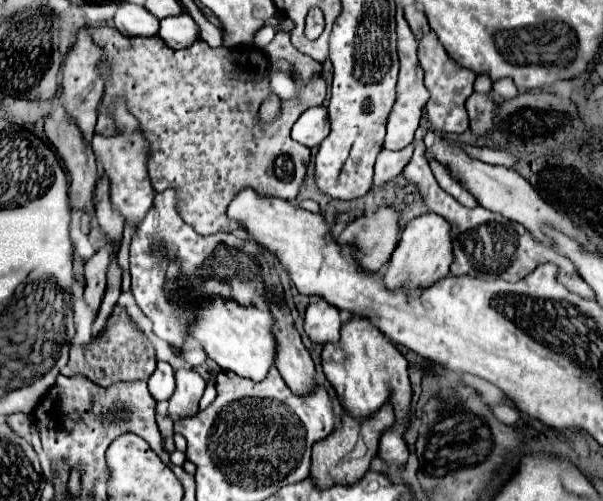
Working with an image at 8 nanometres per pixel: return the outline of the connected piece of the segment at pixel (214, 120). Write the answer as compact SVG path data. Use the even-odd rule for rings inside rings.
M111 26L91 28L89 34L91 34L93 42L103 50L103 58L105 58L105 64L107 64L107 68L109 68L109 74L107 74L107 78L105 78L105 98L103 98L103 104L101 104L101 110L99 110L99 120L97 120L95 132L101 134L101 136L111 136L111 134L113 134L115 122L113 122L113 118L109 116L109 106L111 106L111 102L115 100L115 96L117 96L117 98L123 96L125 102L127 102L129 112L141 122L141 132L145 134L145 138L147 138L149 144L151 144L151 152L149 152L149 178L151 178L151 184L153 184L155 192L165 192L167 188L173 188L173 190L177 192L177 212L179 212L179 216L181 216L189 226L193 226L197 234L207 236L207 234L217 234L217 232L237 232L237 230L239 230L239 224L237 224L237 222L231 222L231 220L227 218L225 210L227 210L231 198L233 198L239 190L243 190L243 186L251 186L251 188L257 190L259 194L273 194L273 196L283 198L283 200L295 200L295 196L297 196L297 192L299 192L299 186L303 184L303 178L305 178L305 168L307 168L307 162L309 162L309 148L307 148L307 146L301 146L299 142L293 142L291 136L289 136L289 132L291 132L291 126L297 122L297 118L299 118L309 106L319 106L319 104L323 104L323 100L325 100L325 90L327 90L327 82L325 82L325 78L323 78L321 74L315 74L313 78L301 82L299 78L293 76L291 64L285 62L285 60L271 62L263 52L259 52L259 50L255 52L255 50L249 50L249 48L247 48L247 50L211 48L211 46L209 46L207 42L203 42L203 40L197 40L197 42L195 42L193 46L189 46L189 48L173 50L173 48L167 48L167 44L165 44L159 36L151 36L151 38L145 38L145 36L123 36L119 30L115 30L115 28L111 28ZM273 72L285 72L285 74L289 74L289 76L293 78L293 82L297 84L299 92L297 92L297 96L291 98L291 100L281 100L281 114L279 114L273 122L263 124L263 122L259 120L259 106L263 104L265 98L269 98L269 96L273 94L271 88L269 88L269 76L271 76Z

